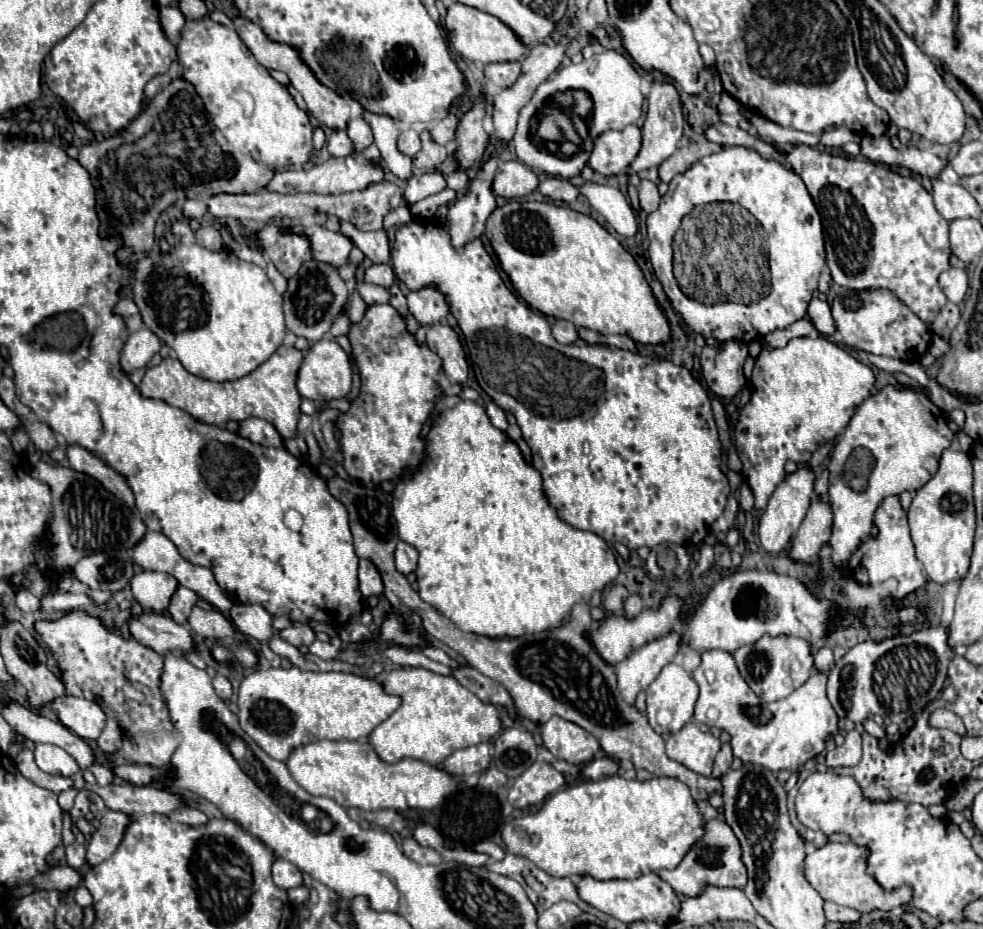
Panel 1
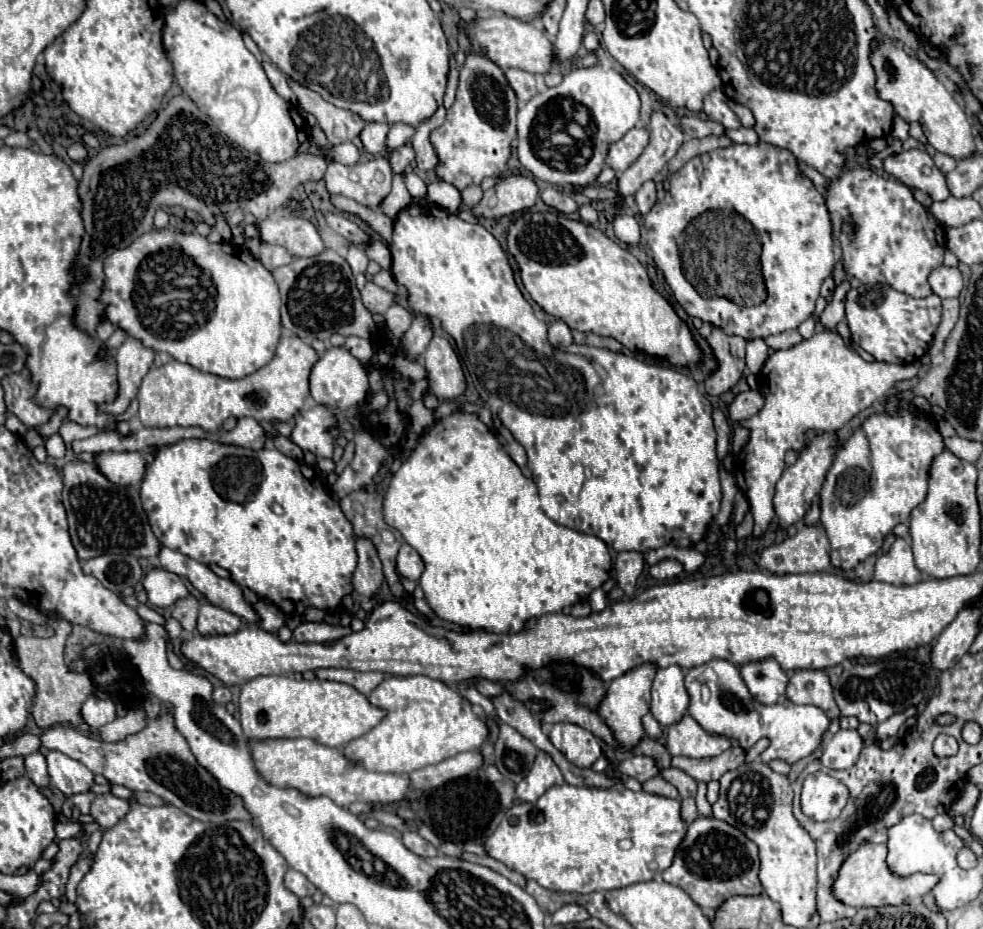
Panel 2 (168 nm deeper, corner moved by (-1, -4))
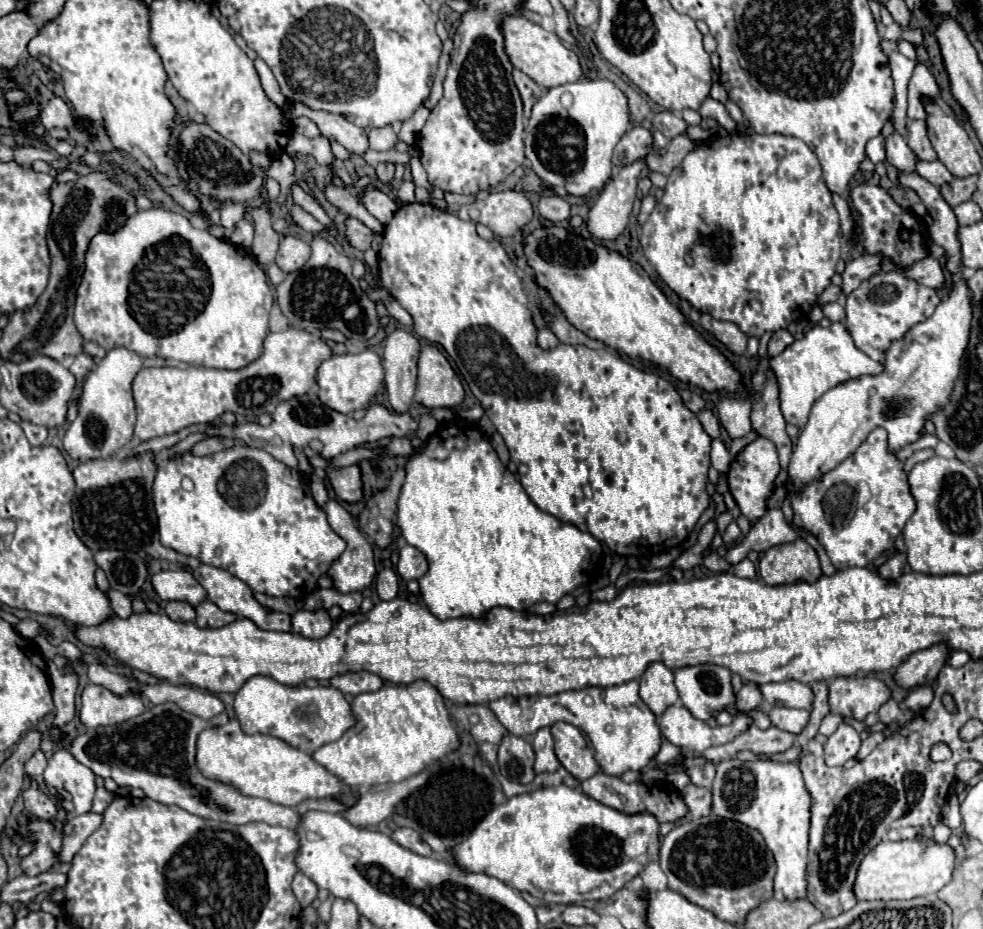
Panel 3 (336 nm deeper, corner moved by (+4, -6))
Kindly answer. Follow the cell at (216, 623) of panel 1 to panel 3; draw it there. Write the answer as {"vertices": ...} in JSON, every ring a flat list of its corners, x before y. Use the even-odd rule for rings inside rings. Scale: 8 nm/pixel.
{"vertices":[[202,601,198,607,196,607,196,625,198,627,224,627,228,623,232,623,236,619,234,613,226,613,222,609,218,609,212,601]]}

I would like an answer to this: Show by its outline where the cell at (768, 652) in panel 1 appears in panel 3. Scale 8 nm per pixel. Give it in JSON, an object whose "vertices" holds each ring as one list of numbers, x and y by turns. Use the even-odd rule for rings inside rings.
{"vertices":[[744,683,742,689,736,693,736,709,738,711,752,711,762,705,760,687,752,683]]}

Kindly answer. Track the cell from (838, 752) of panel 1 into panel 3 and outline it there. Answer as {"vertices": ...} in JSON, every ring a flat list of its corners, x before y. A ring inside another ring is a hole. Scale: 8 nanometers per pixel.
{"vertices":[[840,723,838,729,828,737,824,745,824,759,830,767,840,767,846,761,854,759,860,749,860,735,854,727]]}

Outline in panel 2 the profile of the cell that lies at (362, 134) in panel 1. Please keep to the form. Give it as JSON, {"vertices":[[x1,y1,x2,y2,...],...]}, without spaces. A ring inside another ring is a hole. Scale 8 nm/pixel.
{"vertices":[[367,123,363,133,361,133,361,141,367,153,371,155,379,155,381,151,385,151,385,139,389,133,389,125,385,123]]}

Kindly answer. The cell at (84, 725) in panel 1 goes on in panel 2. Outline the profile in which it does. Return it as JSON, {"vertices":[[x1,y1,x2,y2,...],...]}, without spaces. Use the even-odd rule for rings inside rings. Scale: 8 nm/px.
{"vertices":[[93,693,85,699,83,709,81,709,85,721,91,725,93,733,97,733,97,729,101,725,111,723,113,719,117,719,117,711,115,711,115,703,111,699,99,699]]}

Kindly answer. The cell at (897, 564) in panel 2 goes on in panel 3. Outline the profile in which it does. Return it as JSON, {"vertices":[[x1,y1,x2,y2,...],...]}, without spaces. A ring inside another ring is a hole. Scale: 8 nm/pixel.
{"vertices":[[896,551,884,565,880,565,876,569,876,573,888,581,894,581,896,577,900,577,904,573,904,565,906,565,906,555]]}

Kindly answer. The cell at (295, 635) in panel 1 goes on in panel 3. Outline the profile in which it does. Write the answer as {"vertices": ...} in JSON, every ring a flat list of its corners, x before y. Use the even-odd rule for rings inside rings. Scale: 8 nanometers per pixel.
{"vertices":[[298,611,292,615,292,631,308,639,326,637,332,631,332,619,328,623,328,613,322,611]]}

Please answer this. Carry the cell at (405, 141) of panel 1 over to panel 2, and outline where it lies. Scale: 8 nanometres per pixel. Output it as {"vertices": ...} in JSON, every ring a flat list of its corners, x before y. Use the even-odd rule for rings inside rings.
{"vertices":[[403,145,399,149,395,149,389,157,389,163,391,163,391,171,393,173,403,173,405,167,415,159,415,151,411,145]]}

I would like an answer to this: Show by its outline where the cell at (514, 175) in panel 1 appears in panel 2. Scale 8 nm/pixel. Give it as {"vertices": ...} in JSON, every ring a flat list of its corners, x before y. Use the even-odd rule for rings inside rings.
{"vertices":[[513,175,513,177,505,177,499,179,497,185,493,187,493,191,489,189,487,193,493,193,491,199,483,199,477,215,485,217,485,219,503,219,507,215,515,215,521,213,525,209,531,209,537,201,537,185,533,179,523,177,523,175]]}

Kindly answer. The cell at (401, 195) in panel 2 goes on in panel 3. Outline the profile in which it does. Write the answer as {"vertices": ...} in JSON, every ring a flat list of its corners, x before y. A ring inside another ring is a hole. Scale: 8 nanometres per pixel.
{"vertices":[[404,181,402,187,398,189,396,197,398,197,400,203,412,203,412,201,414,201,414,183,406,183,406,181]]}

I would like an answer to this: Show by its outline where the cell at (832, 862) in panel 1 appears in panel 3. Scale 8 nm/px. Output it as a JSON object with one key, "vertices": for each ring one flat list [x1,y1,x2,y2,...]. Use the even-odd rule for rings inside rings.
{"vertices":[[880,841,860,863,856,873,856,885,852,887,858,901,892,901,914,899,940,891,954,871,954,851,940,843,918,841]]}

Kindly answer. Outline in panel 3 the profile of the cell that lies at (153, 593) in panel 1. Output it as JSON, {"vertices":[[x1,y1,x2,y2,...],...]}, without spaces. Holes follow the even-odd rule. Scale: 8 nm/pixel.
{"vertices":[[188,569,156,573,152,575,152,587,162,601,186,601,196,607,206,599,206,591]]}

